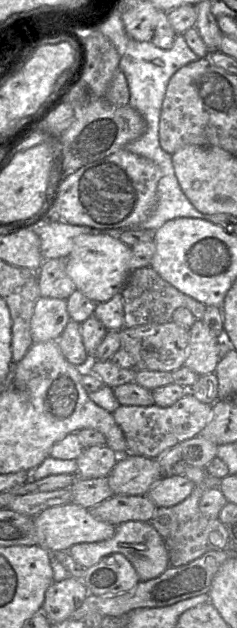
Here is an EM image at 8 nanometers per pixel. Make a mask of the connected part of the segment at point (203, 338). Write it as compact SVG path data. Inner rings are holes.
M196 320L190 329L190 342L184 366L204 376L215 373L218 362L219 337L202 320Z

